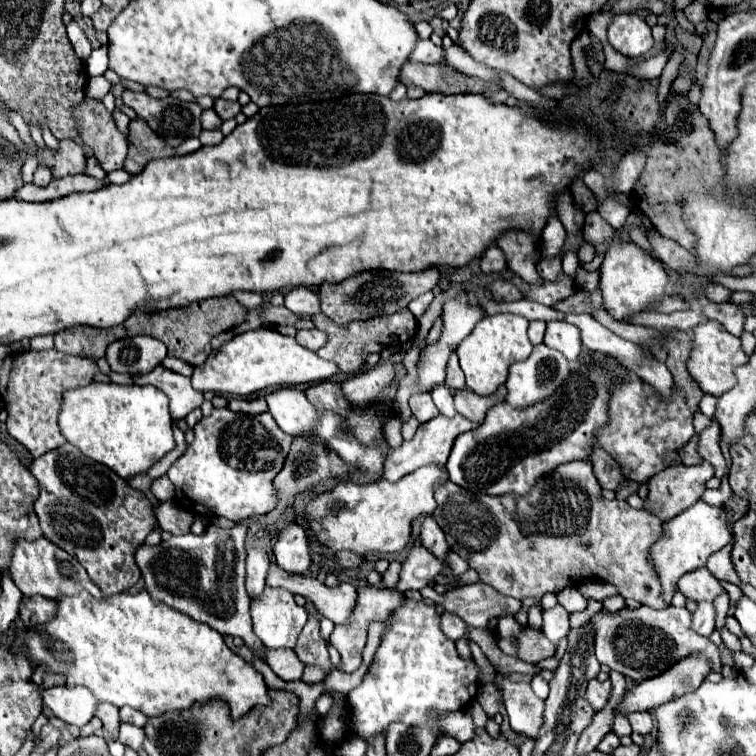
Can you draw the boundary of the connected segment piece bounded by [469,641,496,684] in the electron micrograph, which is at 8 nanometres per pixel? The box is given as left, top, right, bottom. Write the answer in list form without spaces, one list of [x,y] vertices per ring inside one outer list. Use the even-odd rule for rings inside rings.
[[[469,641],[472,656],[478,667],[480,668],[479,681],[481,684],[492,682],[495,678],[496,671],[490,664],[489,660],[484,656],[480,647],[473,641]]]

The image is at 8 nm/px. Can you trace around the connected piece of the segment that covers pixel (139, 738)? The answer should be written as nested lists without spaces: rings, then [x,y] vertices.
[[[120,722],[120,732],[118,732],[118,742],[122,742],[124,746],[130,746],[132,750],[142,750],[142,742],[144,742],[144,730],[136,728],[132,724],[124,724]]]

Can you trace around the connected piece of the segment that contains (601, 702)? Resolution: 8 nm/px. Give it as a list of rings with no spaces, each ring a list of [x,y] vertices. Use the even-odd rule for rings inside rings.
[[[598,680],[588,682],[586,700],[594,710],[602,710],[606,706],[608,696],[610,696],[610,682],[598,682]]]

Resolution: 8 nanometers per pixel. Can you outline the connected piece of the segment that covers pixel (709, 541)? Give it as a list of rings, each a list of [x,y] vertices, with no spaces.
[[[700,500],[664,524],[664,536],[650,548],[648,562],[656,570],[656,576],[662,586],[662,598],[666,604],[670,604],[670,600],[676,592],[676,582],[680,576],[702,568],[710,554],[718,552],[728,542],[732,542],[730,528],[732,528],[730,526],[730,512],[726,512],[724,508],[708,506]]]

